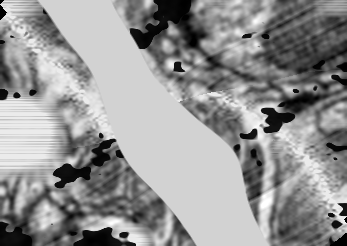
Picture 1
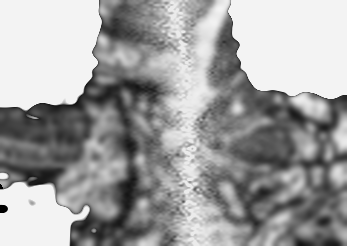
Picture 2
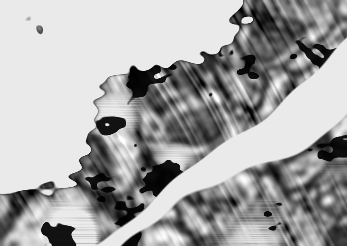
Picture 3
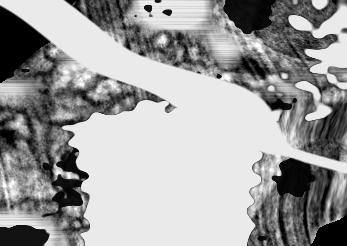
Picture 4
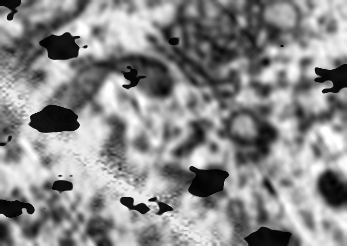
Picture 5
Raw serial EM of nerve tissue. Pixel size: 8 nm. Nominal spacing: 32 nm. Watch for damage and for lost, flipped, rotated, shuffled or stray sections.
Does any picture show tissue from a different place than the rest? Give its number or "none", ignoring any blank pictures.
5

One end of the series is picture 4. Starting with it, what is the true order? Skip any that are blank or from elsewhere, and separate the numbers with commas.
4, 3, 2, 1

